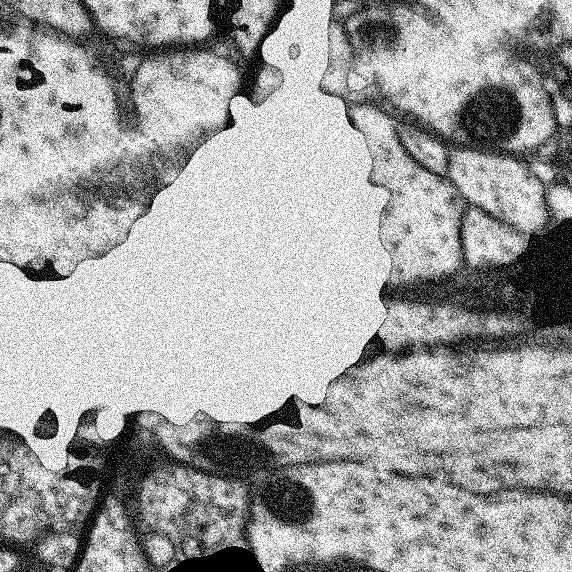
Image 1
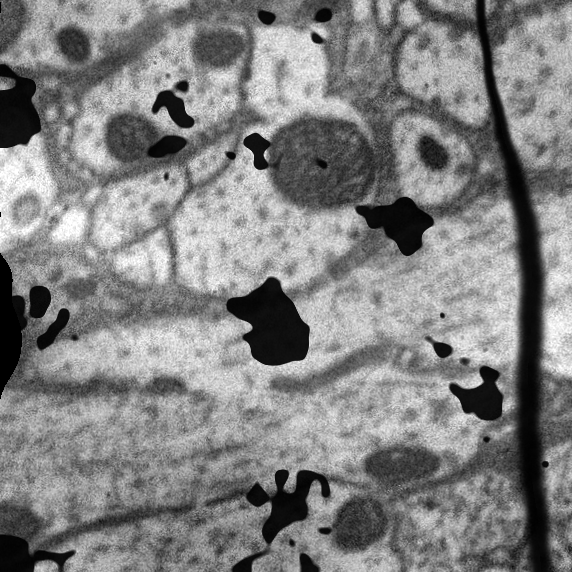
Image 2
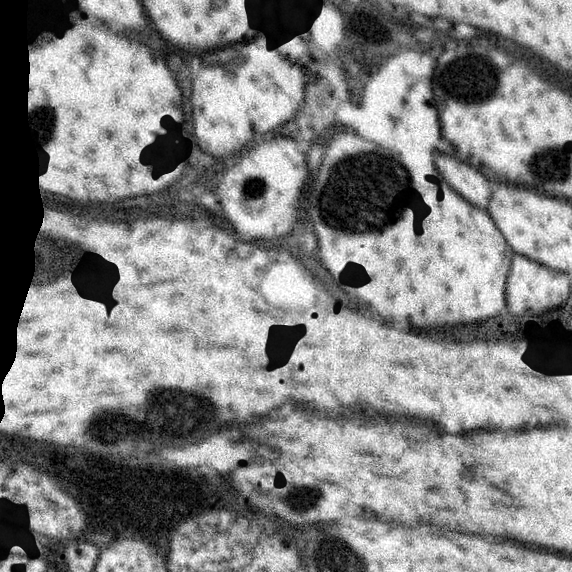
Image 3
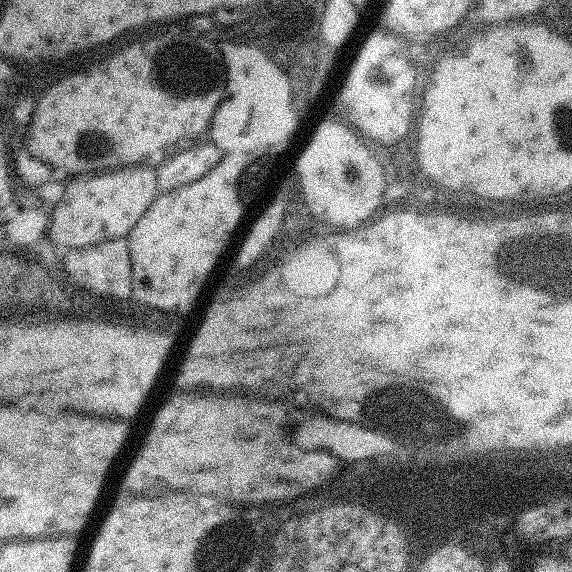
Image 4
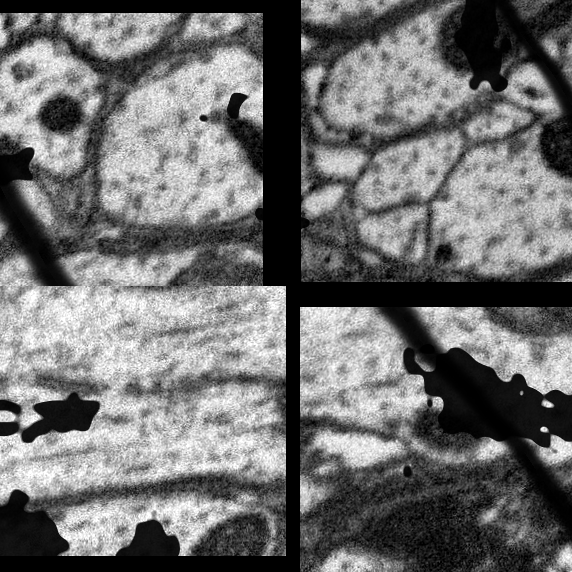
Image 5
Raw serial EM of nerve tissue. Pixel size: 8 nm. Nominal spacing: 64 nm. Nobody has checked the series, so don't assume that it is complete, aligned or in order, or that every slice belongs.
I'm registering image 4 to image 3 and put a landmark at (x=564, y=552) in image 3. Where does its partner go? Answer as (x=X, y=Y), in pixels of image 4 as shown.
(x=55, y=535)

